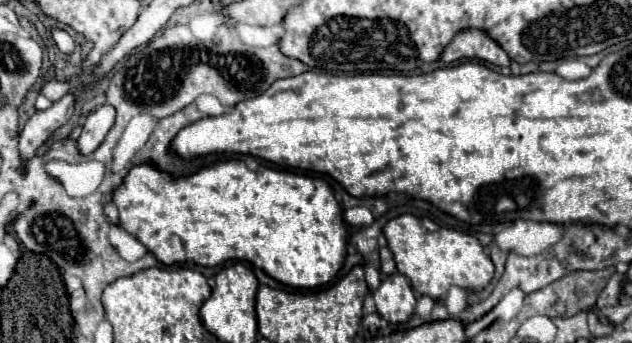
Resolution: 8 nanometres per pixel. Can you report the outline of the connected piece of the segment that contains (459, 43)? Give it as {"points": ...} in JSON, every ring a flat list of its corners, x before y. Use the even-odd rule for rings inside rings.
{"points":[[465,28,455,34,449,46,443,50,441,60,451,64,457,60,485,60,495,66,509,66,511,60,507,52,479,28]]}

